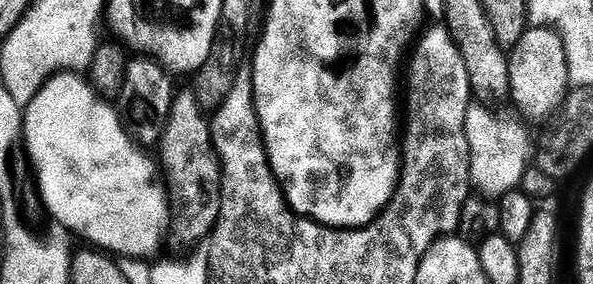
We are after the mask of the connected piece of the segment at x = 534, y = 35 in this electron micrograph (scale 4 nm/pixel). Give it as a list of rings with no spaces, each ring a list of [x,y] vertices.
[[[552,27],[526,28],[522,37],[515,43],[508,54],[509,83],[508,92],[513,92],[513,101],[525,113],[534,113],[537,117],[545,116],[551,109],[562,106],[567,94],[569,70],[565,56],[565,45],[561,42],[561,35]]]

